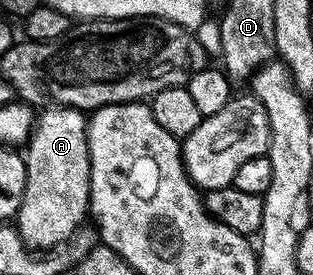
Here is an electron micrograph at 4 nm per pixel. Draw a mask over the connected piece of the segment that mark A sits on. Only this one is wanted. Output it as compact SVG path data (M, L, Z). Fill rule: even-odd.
M50 106L37 113L30 139L24 145L26 181L24 198L20 202L16 217L20 238L32 250L53 250L65 245L87 219L90 210L90 159L86 121L87 117L76 108Z

